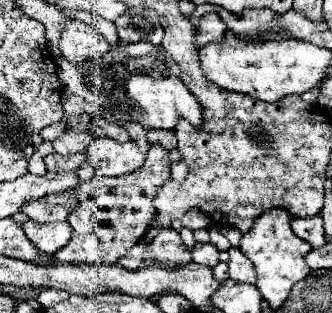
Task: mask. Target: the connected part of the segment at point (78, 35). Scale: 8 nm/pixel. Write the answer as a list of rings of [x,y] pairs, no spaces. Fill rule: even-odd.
[[[68,19],[60,31],[60,51],[72,63],[100,59],[108,49],[108,41],[86,23]]]

